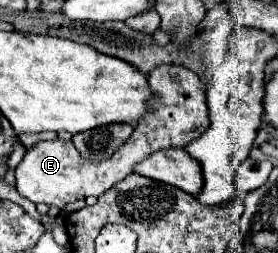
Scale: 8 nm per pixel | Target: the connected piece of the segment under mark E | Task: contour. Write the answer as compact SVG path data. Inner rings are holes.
M160 64L154 72L148 74L148 84L152 98L146 102L148 112L138 120L132 136L110 156L102 162L84 160L82 154L74 148L72 140L52 140L52 142L38 142L32 146L20 166L16 168L16 190L20 196L32 200L34 204L56 206L64 210L66 204L84 200L88 196L102 196L108 188L116 182L124 180L132 174L132 166L144 160L148 154L160 148L182 148L190 140L198 138L210 124L208 108L206 108L206 94L200 76L184 66L176 64Z

